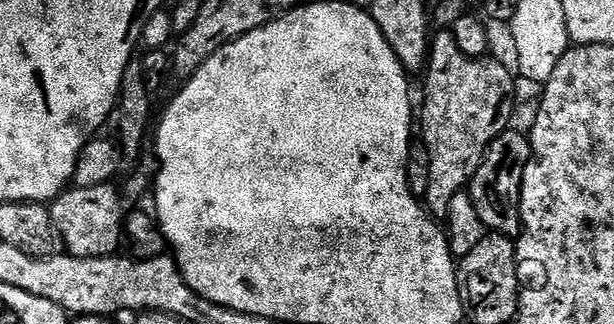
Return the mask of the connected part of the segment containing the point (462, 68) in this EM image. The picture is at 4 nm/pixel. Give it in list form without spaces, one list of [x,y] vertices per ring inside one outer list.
[[[442,28],[439,34],[437,31],[431,37],[430,56],[424,71],[426,99],[420,111],[420,138],[430,153],[430,183],[424,195],[424,206],[435,219],[445,219],[452,198],[469,187],[490,143],[497,140],[511,125],[510,117],[514,114],[514,80],[516,81],[512,70],[511,74],[509,68],[504,63],[497,62],[494,56],[464,56],[464,52],[456,48],[456,40],[449,28]]]

